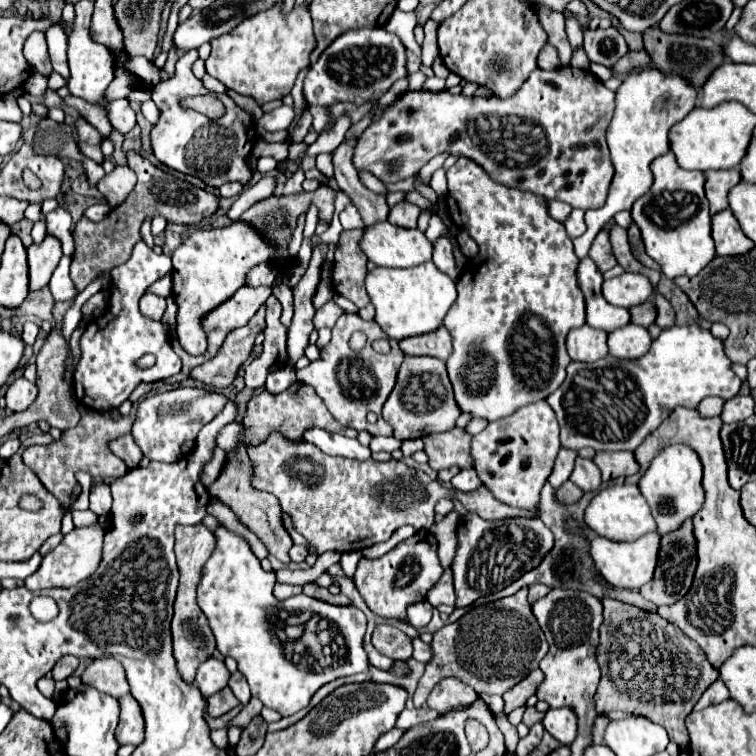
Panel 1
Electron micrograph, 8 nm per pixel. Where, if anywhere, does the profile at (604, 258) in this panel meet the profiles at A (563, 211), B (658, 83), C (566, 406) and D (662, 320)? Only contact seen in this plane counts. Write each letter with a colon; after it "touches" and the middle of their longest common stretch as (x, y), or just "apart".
A: apart
B: touches (592, 241)
C: apart
D: apart

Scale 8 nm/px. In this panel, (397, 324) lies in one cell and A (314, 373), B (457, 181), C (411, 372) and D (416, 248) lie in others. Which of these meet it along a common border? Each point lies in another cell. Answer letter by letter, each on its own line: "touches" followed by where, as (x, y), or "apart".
A: touches (381, 328)
B: touches (451, 305)
C: apart
D: touches (405, 267)

